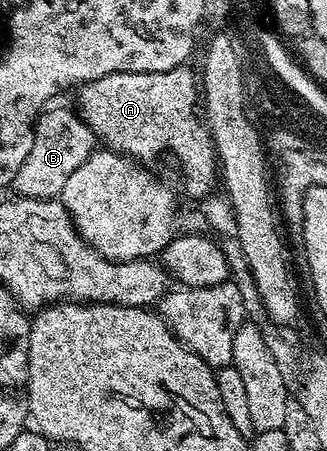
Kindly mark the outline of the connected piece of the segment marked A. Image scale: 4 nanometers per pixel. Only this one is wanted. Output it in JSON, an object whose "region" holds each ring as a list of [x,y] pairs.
{"region":[[[185,64],[170,68],[170,72],[114,72],[93,82],[85,82],[79,87],[75,105],[84,123],[95,132],[97,139],[107,149],[130,158],[141,164],[151,163],[151,158],[169,150],[180,161],[184,169],[184,190],[192,198],[204,198],[218,186],[218,159],[216,146],[212,142],[212,131],[205,119],[198,113],[198,74]]]}

